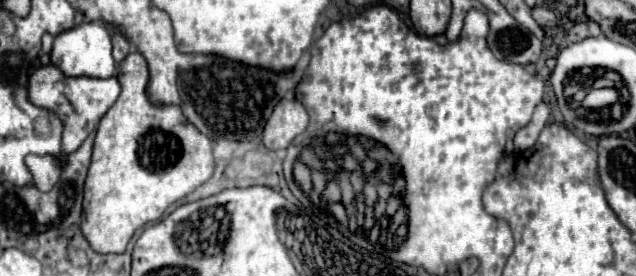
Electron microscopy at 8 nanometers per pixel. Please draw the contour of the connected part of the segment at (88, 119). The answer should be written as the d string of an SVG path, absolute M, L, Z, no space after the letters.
M38 66L28 80L28 100L40 108L46 108L54 112L62 124L64 124L64 152L76 152L80 144L88 138L90 128L96 130L102 116L108 112L108 108L116 102L120 94L118 80L106 78L68 78L60 74L56 66Z

